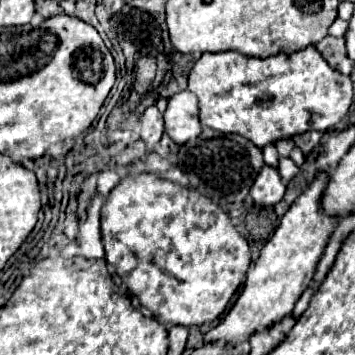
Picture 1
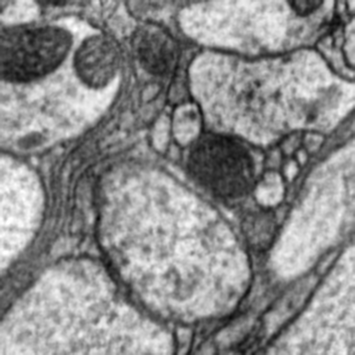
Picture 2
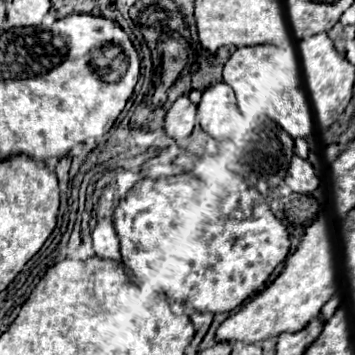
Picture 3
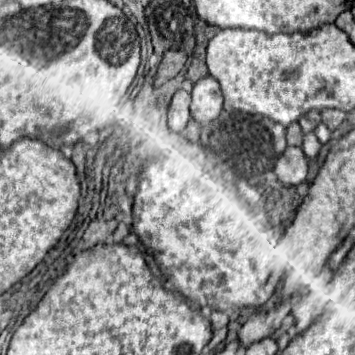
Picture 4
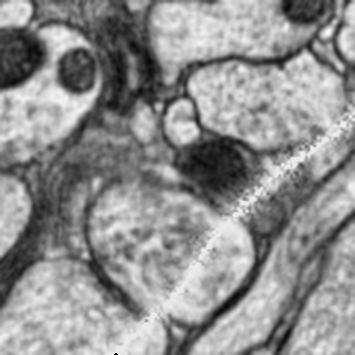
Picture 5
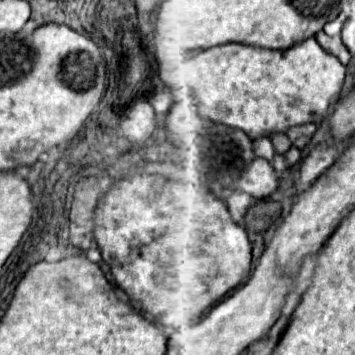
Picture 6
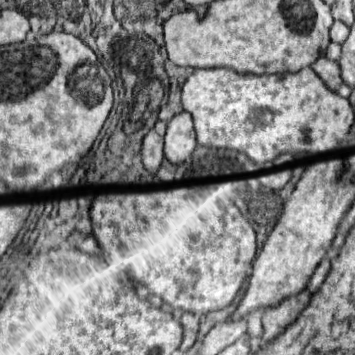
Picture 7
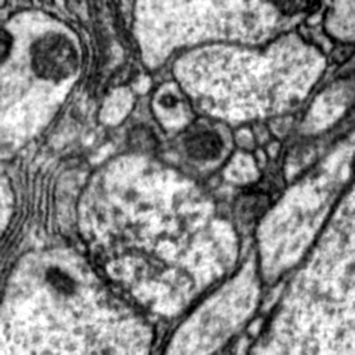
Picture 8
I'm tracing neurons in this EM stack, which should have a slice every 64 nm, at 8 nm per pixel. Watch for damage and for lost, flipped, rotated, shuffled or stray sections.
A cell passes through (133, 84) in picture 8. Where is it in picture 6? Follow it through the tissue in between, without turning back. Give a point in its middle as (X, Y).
(160, 100)

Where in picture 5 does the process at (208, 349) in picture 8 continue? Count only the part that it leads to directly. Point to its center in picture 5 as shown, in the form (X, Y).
(253, 320)

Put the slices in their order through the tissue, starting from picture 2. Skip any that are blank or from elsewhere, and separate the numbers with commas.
2, 4, 7, 1, 3, 5, 6, 8

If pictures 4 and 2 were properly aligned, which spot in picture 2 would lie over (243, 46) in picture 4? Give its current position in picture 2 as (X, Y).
(223, 68)

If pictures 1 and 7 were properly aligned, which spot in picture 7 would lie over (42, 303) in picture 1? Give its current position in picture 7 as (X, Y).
(39, 306)

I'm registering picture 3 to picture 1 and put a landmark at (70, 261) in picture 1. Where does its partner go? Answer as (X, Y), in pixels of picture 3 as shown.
(88, 263)

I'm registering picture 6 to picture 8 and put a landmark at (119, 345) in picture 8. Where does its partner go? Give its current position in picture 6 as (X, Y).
(126, 354)

